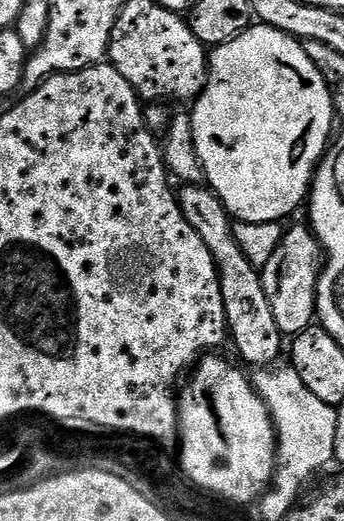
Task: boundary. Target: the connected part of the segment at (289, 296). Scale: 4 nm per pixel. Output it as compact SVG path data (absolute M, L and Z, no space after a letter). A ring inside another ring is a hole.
M309 225L294 226L283 233L276 252L272 252L272 260L261 267L264 292L268 296L268 304L272 304L272 316L276 316L276 324L280 324L283 335L293 336L304 332L315 321L318 309L318 275L324 265L322 247L318 244L318 237Z

